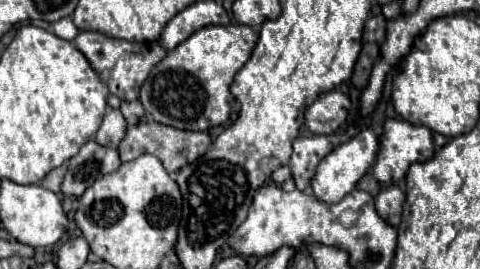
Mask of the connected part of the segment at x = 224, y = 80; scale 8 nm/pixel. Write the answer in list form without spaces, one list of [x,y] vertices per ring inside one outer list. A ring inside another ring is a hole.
[[[244,24],[206,26],[196,30],[188,40],[170,50],[142,84],[140,102],[144,104],[144,110],[160,124],[192,132],[202,132],[228,122],[234,104],[230,84],[250,58],[256,42],[258,36]]]

